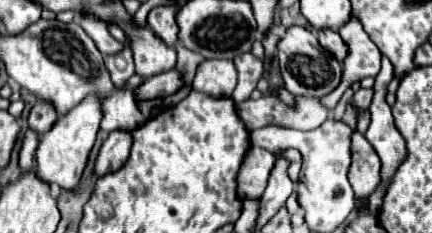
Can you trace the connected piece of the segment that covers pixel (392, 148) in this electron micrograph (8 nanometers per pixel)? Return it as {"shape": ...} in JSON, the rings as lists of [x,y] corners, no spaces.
{"shape":[[[382,56],[382,70],[376,76],[376,94],[374,100],[370,104],[370,114],[372,114],[372,122],[366,130],[366,140],[374,146],[374,150],[378,152],[380,160],[382,160],[382,184],[380,188],[368,198],[368,210],[372,214],[378,212],[382,196],[386,192],[386,180],[390,180],[390,174],[394,172],[394,168],[402,162],[406,148],[404,148],[404,138],[400,136],[400,132],[396,132],[392,114],[390,114],[390,106],[386,104],[384,96],[386,96],[386,84],[388,80],[392,80],[392,64],[386,56]]]}

